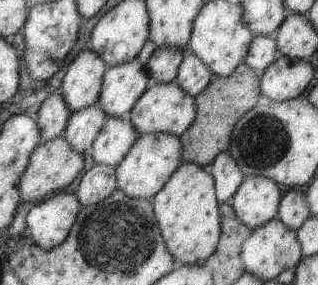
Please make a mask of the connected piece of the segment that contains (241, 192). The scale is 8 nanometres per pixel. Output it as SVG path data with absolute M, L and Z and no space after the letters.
M263 176L244 177L232 195L236 218L252 230L277 216L283 189Z

